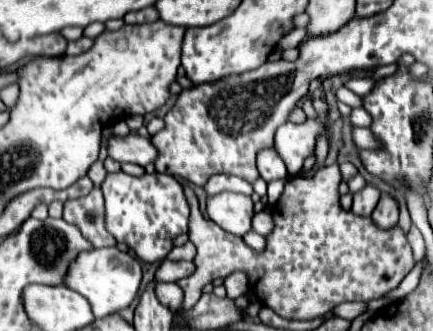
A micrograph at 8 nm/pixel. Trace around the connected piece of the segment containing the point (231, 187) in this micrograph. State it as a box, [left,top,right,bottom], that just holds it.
[204,175,252,195]

